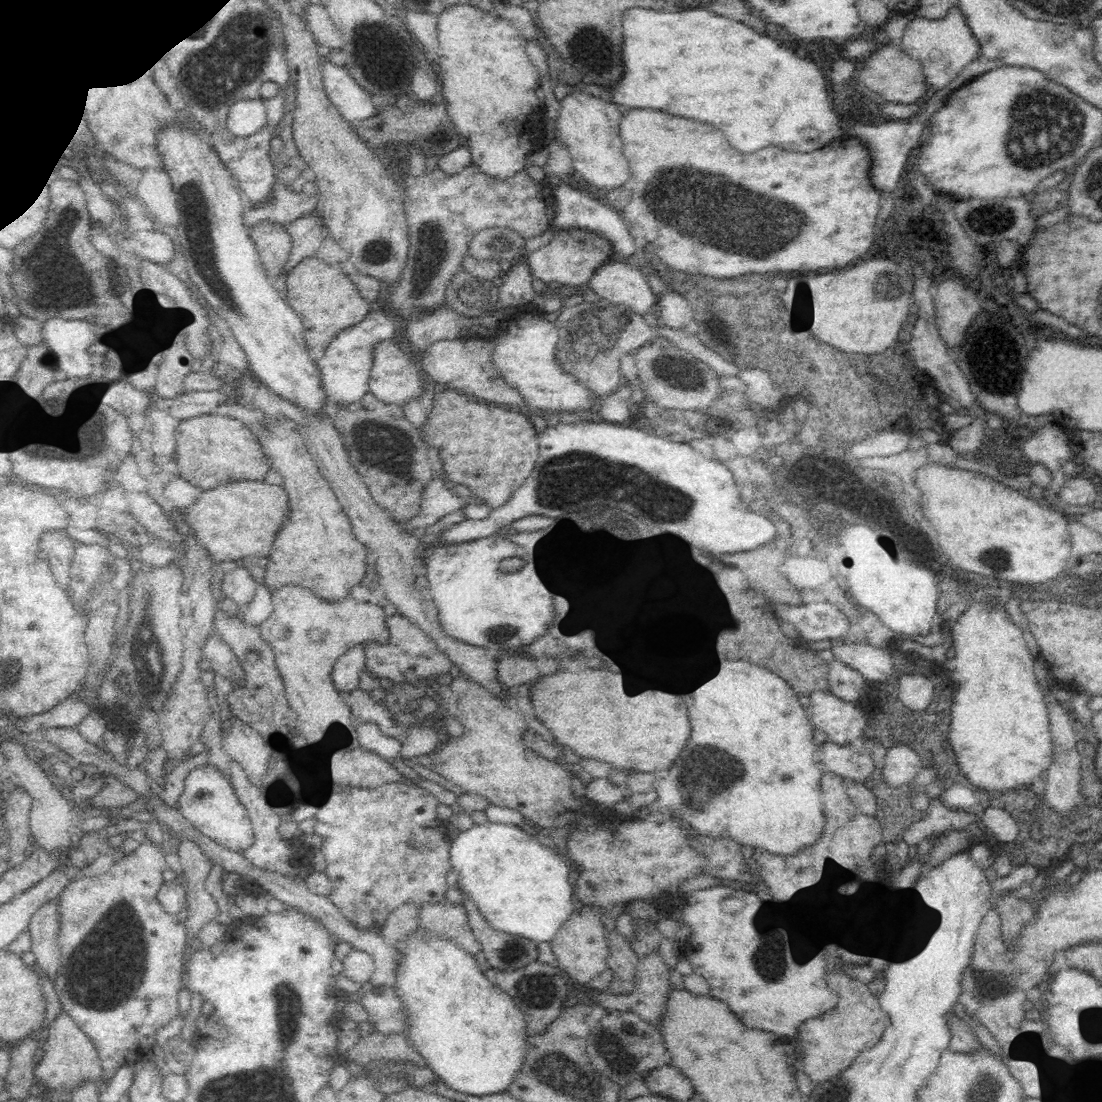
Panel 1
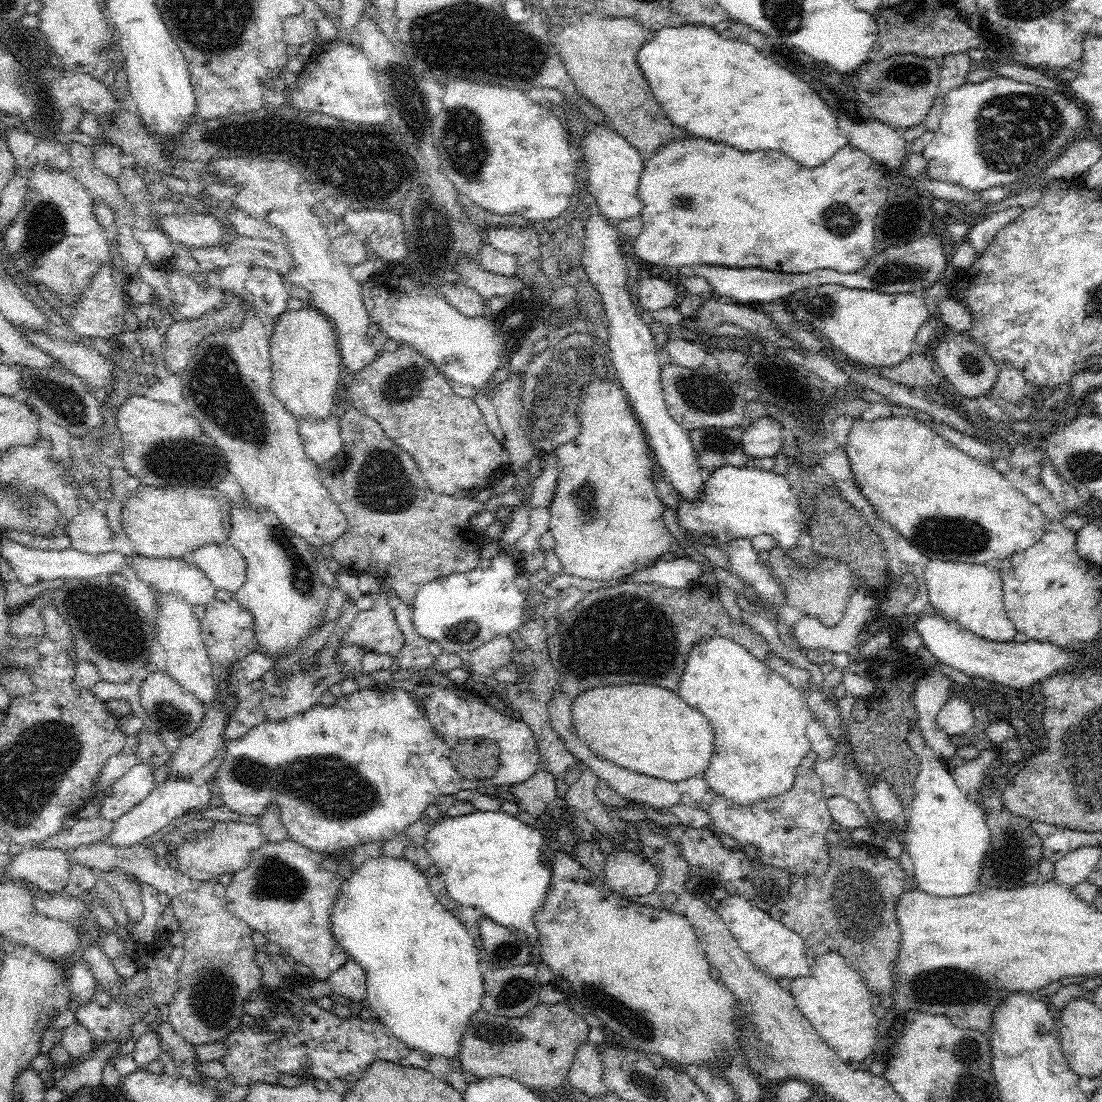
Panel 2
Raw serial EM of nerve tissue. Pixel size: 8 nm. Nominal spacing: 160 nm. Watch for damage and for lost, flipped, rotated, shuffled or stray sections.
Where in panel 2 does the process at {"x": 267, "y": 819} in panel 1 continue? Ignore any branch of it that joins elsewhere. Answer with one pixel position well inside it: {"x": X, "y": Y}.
{"x": 286, "y": 893}

